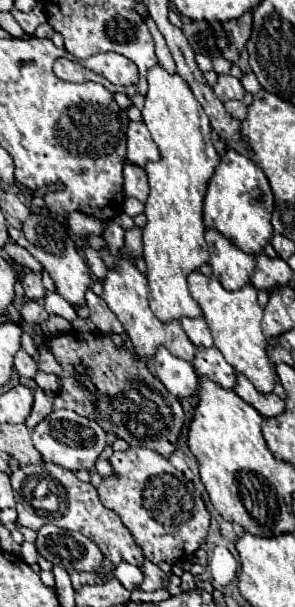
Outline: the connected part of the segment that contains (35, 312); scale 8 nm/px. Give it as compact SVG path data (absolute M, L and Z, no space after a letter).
M26 301L20 313L24 321L30 321L30 323L44 323L48 319L48 313L40 301Z

